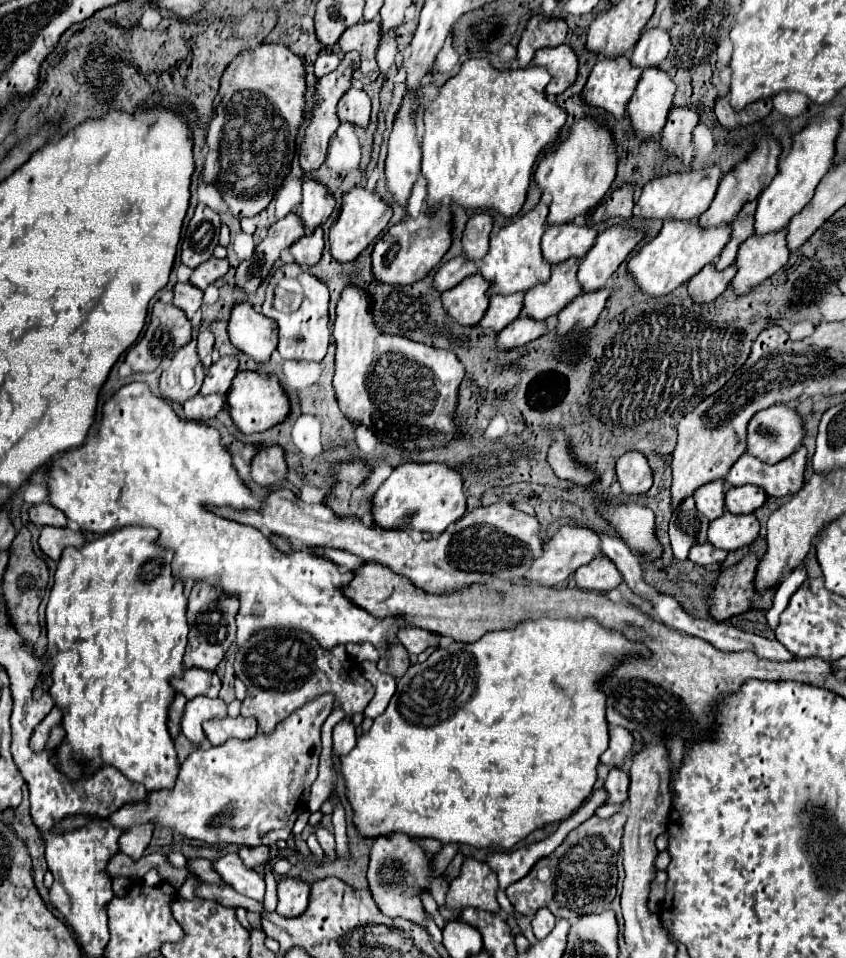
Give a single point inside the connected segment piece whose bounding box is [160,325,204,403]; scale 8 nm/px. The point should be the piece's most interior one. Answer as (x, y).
(183, 378)

